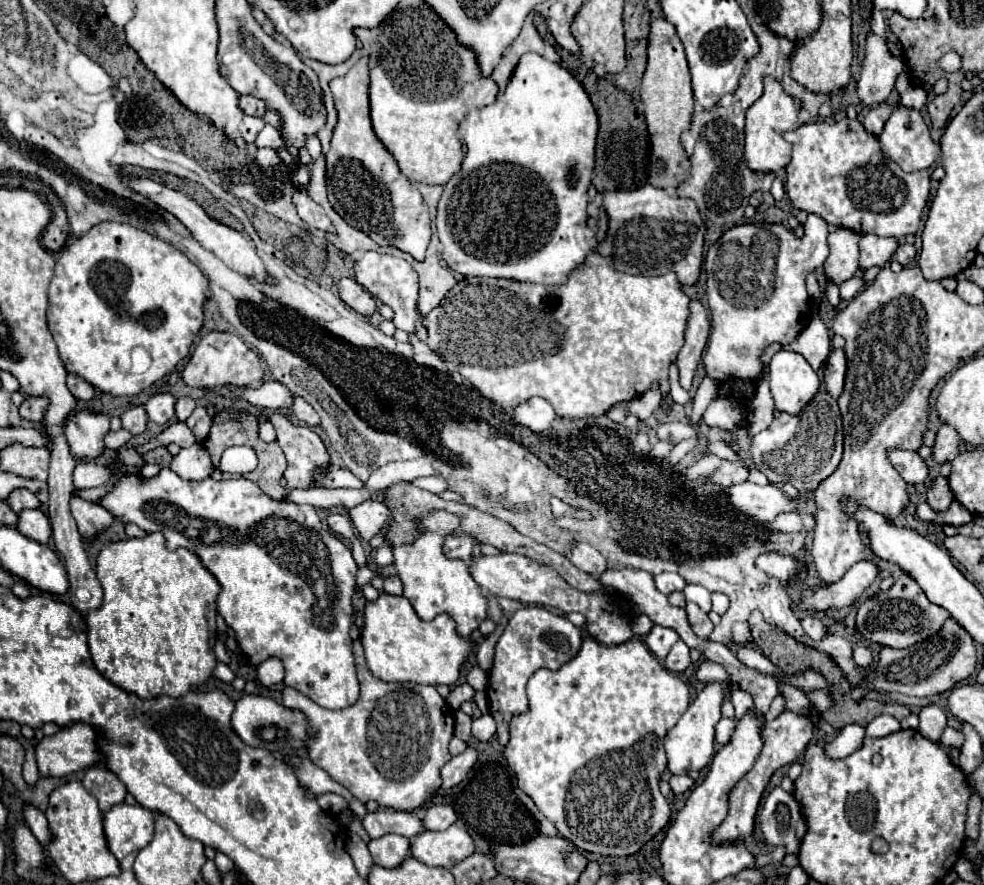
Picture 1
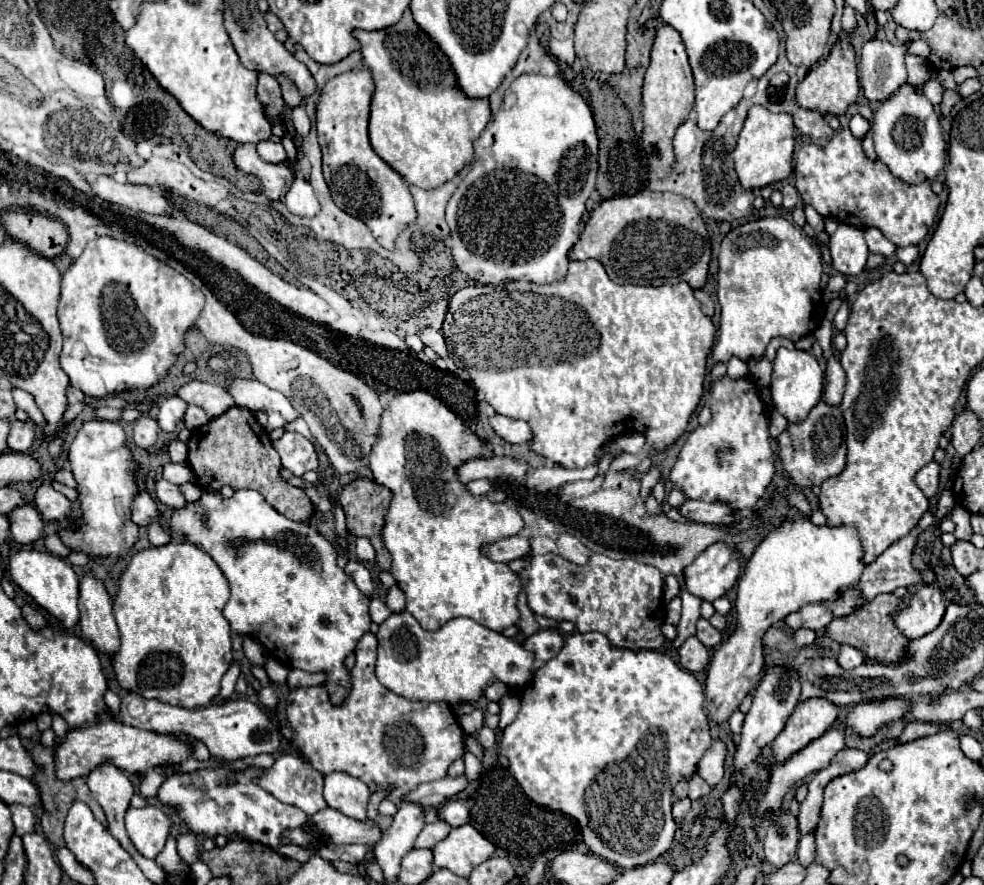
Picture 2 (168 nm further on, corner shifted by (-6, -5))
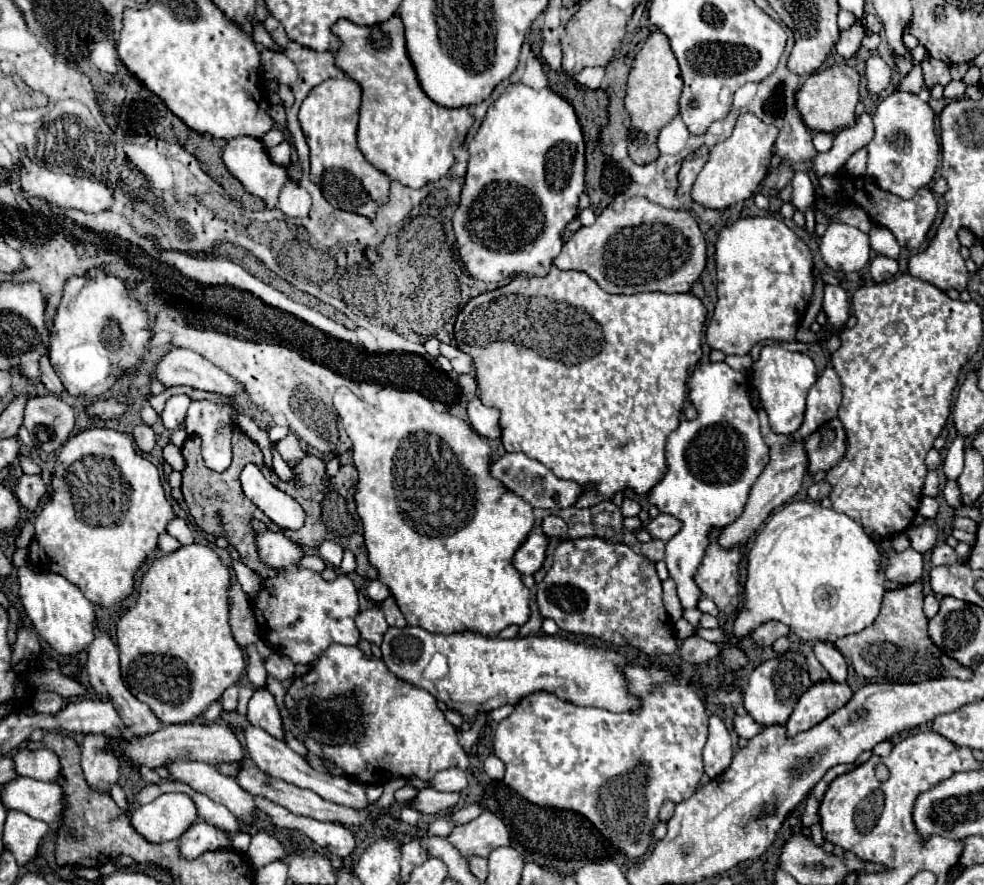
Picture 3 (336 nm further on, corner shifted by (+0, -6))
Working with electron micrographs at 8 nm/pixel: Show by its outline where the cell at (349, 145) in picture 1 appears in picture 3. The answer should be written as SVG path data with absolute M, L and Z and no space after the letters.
M350 77L328 79L310 91L300 107L298 119L310 147L310 181L320 187L324 199L332 207L372 219L378 207L388 203L390 179L370 165L356 145L360 95L360 85Z

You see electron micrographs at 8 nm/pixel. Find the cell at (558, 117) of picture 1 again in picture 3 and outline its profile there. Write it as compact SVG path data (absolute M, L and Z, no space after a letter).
M524 83L508 85L500 99L488 107L468 151L468 179L464 177L460 207L452 221L468 273L488 283L498 283L506 275L518 273L546 275L562 249L562 231L574 219L578 197L584 191L584 137L572 105L548 87L536 91Z

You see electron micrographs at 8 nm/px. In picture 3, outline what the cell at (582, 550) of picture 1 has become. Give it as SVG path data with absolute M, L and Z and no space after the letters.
M556 515L544 517L544 521L542 521L542 531L544 531L548 537L560 537L562 541L570 539L570 537L568 537L568 525L566 525L560 517L556 517Z

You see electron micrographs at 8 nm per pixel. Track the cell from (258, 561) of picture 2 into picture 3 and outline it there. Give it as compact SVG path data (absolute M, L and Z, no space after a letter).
M256 519L252 527L258 533L256 543L262 561L282 571L278 577L264 579L262 591L252 601L252 611L262 639L276 651L288 655L294 663L302 665L310 663L310 659L318 659L318 655L332 643L356 645L360 641L358 629L354 627L354 619L358 615L358 593L352 581L348 577L324 581L316 571L298 569L296 565L304 553L296 543L290 543L284 533L266 529Z

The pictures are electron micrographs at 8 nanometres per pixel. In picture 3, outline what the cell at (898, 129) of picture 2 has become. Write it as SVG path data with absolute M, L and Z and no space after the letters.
M894 91L886 97L874 113L874 139L866 145L868 167L866 177L874 179L876 185L902 199L912 199L918 189L926 187L938 169L940 145L934 133L934 113L928 103L916 95Z

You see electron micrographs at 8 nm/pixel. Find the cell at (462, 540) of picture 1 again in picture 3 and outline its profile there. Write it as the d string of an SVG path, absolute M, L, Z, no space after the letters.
M532 531L526 543L516 551L514 555L514 567L522 575L534 575L540 571L544 559L546 559L546 547L548 547L548 537L540 531Z

